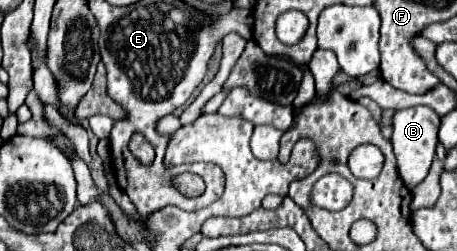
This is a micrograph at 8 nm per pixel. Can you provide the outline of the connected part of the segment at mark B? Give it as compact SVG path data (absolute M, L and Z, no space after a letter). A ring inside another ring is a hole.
M419 105L417 109L413 109L413 107L401 109L401 111L395 111L395 115L393 115L391 143L393 143L395 157L397 157L397 171L409 189L419 185L429 173L431 161L435 159L437 127L439 127L439 115L431 107L425 107L425 105Z

